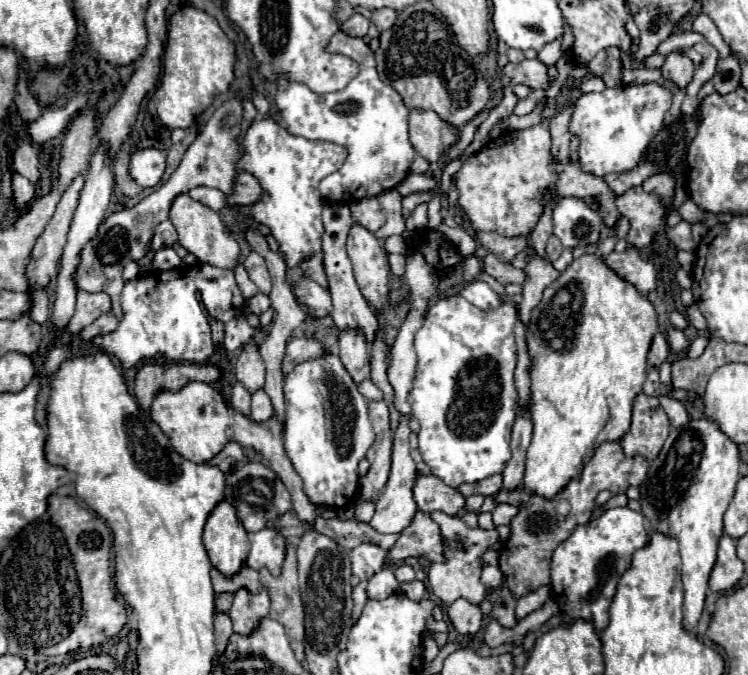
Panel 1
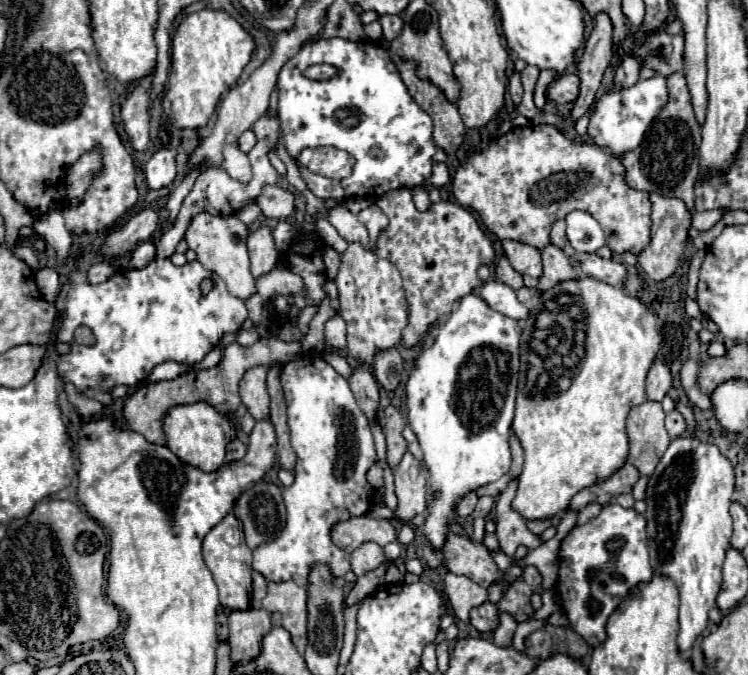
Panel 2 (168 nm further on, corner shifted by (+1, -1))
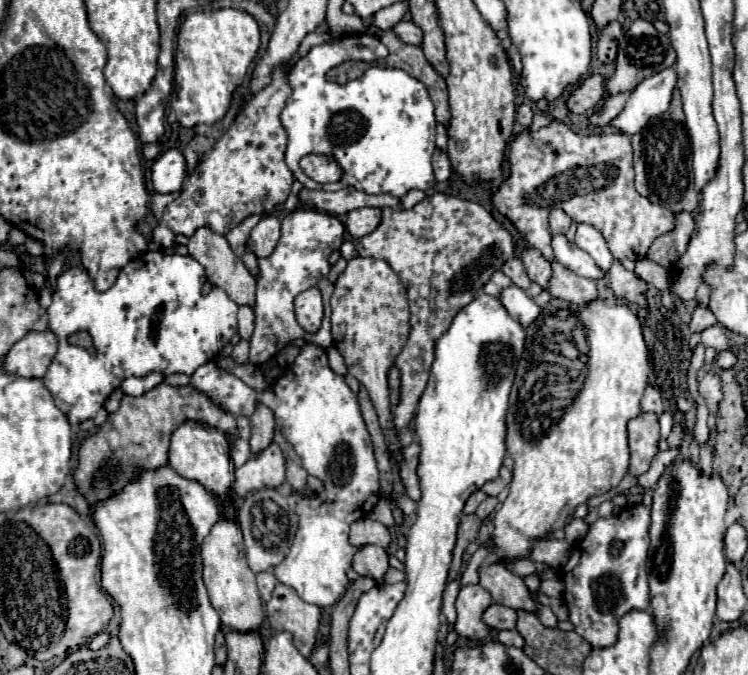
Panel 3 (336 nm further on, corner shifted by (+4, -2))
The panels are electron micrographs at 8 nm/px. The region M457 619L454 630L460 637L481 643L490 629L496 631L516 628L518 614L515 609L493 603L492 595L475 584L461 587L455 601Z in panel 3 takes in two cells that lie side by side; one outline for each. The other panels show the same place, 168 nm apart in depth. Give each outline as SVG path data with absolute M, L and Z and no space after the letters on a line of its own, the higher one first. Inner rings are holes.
M475 584L461 587L455 601L457 619L454 630L460 637L471 640L473 644L481 643L489 633L488 627L482 620L483 613L493 605L492 595L486 589Z
M493 603L485 613L483 613L482 620L488 627L496 631L512 630L516 628L518 614L515 609Z

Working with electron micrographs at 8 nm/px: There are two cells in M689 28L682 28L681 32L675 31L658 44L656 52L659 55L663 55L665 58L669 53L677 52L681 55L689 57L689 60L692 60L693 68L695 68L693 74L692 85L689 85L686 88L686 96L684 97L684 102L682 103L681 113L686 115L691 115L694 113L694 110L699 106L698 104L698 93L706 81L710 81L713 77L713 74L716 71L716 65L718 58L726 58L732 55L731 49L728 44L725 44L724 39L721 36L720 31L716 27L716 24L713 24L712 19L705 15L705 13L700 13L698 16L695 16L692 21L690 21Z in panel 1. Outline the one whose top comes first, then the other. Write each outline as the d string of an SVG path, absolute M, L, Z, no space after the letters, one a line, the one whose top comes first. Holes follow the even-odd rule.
M700 13L698 16L695 16L689 24L692 24L689 25L689 29L694 30L695 33L705 37L706 41L712 44L718 51L721 58L726 58L732 55L731 49L728 44L725 44L720 31L718 31L718 28L716 27L716 24L713 24L712 19L710 19L708 15Z
M682 28L681 32L673 32L668 39L658 44L656 52L663 55L664 58L669 53L677 52L692 60L693 68L695 68L693 82L686 88L686 96L681 105L681 113L692 116L694 110L699 106L698 93L706 81L712 79L720 56L705 37L695 33L694 30L686 29L687 31Z

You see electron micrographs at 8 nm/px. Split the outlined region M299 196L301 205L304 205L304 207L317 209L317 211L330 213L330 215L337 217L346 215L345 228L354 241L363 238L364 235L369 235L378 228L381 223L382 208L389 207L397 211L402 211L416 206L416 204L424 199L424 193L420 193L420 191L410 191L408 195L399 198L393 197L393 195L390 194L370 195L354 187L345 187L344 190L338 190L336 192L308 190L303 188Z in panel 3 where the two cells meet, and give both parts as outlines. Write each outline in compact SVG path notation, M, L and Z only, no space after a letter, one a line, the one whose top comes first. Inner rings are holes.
M345 187L344 190L336 192L303 188L299 196L301 205L304 207L317 209L317 211L330 213L337 217L363 207L375 207L380 210L389 207L402 211L416 206L424 199L424 193L420 191L410 191L408 195L399 198L390 194L370 195L354 187Z
M375 207L353 209L346 214L345 228L355 241L377 229L381 223L381 217L382 210Z

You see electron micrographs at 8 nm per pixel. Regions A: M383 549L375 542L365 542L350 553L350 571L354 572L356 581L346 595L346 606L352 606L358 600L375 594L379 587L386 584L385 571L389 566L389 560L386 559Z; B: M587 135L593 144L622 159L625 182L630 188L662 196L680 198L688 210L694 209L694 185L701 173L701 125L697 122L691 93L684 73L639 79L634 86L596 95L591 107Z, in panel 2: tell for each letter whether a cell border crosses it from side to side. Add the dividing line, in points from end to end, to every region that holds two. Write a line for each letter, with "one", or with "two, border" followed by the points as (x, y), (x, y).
A: two, border (386, 559), (375, 569), (371, 569), (356, 577)
B: two, border (666, 77), (665, 105), (645, 131), (641, 143), (627, 151), (622, 159)

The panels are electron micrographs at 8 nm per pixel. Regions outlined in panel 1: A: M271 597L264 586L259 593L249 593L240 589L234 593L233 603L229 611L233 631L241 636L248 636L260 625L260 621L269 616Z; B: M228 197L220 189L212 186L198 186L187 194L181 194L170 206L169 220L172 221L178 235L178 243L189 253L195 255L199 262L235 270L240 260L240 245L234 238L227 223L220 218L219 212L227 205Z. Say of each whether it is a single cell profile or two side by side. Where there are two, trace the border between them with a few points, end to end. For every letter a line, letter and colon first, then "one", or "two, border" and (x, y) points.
A: one
B: two, border (187, 194), (203, 204), (218, 212)

